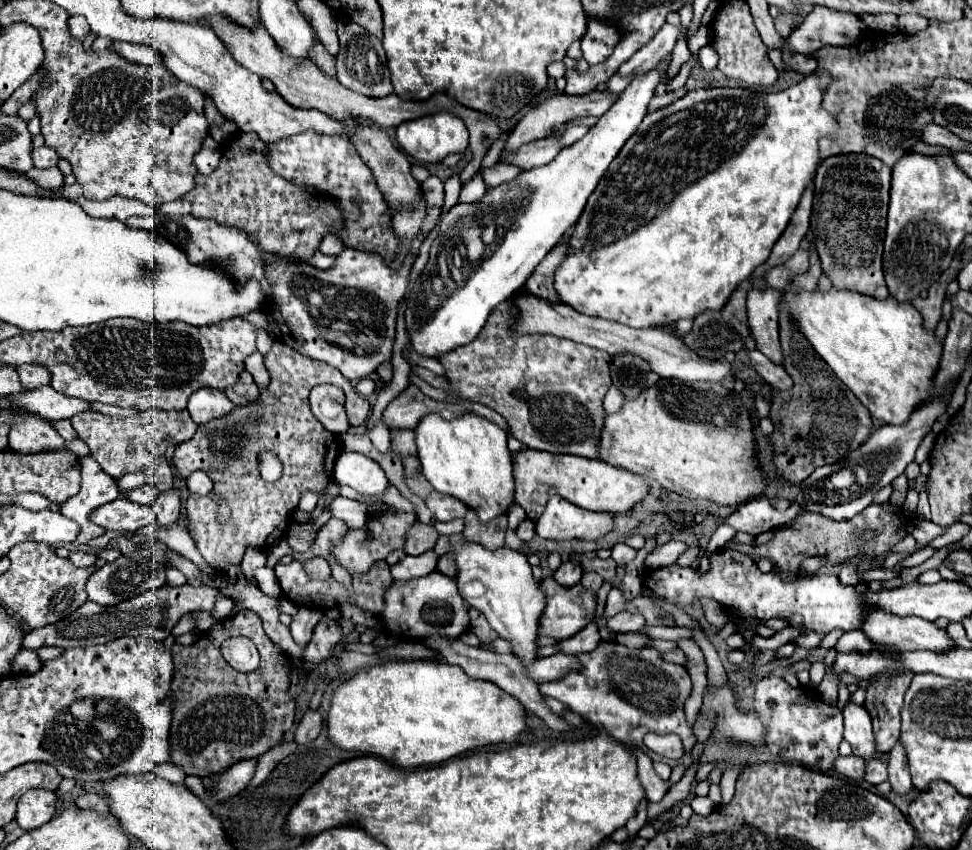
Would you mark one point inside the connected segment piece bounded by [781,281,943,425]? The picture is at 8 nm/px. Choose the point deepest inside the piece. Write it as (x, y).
(877, 347)

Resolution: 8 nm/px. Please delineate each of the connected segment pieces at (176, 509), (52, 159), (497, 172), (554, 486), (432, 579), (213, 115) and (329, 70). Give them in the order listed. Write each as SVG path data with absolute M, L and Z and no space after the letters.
M173 487L169 491L159 493L159 497L155 499L155 503L151 507L155 511L157 525L171 525L171 523L175 523L181 514L179 491Z
M39 147L39 149L33 151L33 163L35 163L37 169L53 167L53 165L57 165L57 161L59 161L57 153L53 149L49 149L49 147Z
M497 163L491 169L483 171L483 181L489 187L499 187L503 183L513 181L519 173L523 173L523 169L519 169L517 165L507 165L507 163Z
M523 449L513 457L513 477L515 477L515 501L525 509L531 521L539 519L551 495L561 495L569 503L575 503L589 511L605 511L617 515L617 513L629 513L651 491L649 483L641 475L613 467L601 459L555 455L535 449Z
M433 571L425 577L417 577L409 581L395 581L391 589L387 589L381 617L393 635L409 639L409 641L421 641L431 635L457 639L461 633L469 629L467 611L469 611L469 605L457 593L455 579L445 577L439 571Z
M205 97L205 117L209 119L209 123L221 123L221 121L223 121L221 113L217 111L215 103L213 103L209 97Z
M319 43L319 45L315 45L315 49L313 49L311 57L315 59L315 65L317 65L323 73L327 73L327 75L335 77L335 57L333 57L333 55L329 55L329 53L323 49L323 45L321 45L321 43Z

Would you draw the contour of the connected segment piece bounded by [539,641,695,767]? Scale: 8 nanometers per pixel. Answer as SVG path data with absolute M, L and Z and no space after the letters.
M601 641L597 649L579 655L579 659L581 669L567 673L563 679L555 683L539 685L539 693L561 701L573 713L585 717L595 725L601 725L601 729L613 735L617 741L631 743L635 749L641 747L641 751L649 755L653 755L653 751L649 751L643 745L645 733L649 731L655 731L659 735L675 733L683 739L685 747L679 765L685 767L691 765L691 749L695 745L695 737L693 731L687 727L683 713L683 705L691 695L691 679L685 667L665 663L659 657L659 651L655 649L649 647L629 649L615 641Z

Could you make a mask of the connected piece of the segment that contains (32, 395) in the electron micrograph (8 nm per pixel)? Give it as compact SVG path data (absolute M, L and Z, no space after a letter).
M47 385L25 391L25 393L13 393L7 397L7 403L15 405L15 407L23 407L23 409L27 409L35 415L41 415L43 419L49 419L49 421L71 419L75 413L89 409L87 401L69 399Z

